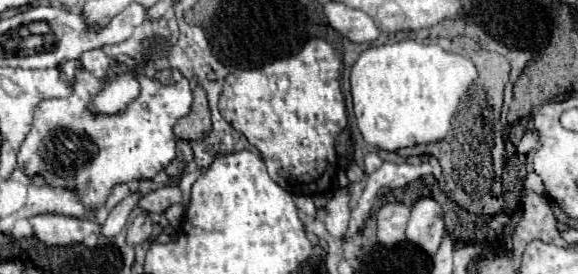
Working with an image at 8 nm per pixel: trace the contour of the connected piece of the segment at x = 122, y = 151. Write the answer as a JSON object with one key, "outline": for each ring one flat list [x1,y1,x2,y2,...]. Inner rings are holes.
{"outline":[[80,69,80,71,76,73,76,77,74,77,74,93,72,93,70,97,66,97,66,99,44,99,44,101,40,101,40,103,36,105,32,129,30,129,30,133,26,135,26,139,24,139,22,147,20,147,20,153,18,153,18,167,20,167,24,173,28,173,28,175,42,175,42,177,48,181,48,185,54,185,54,187,72,187,72,189,76,189,76,191,80,193,84,205,90,207,90,209,102,205,102,203,106,201,106,197,110,195,110,189,112,189,116,183,128,183,128,181,132,181,132,179,138,179,138,181,140,181,140,179,152,179,152,177,154,177,160,169,164,169,164,167,174,159,174,155,176,155,176,137,174,137,172,127,174,127,174,123,176,123,180,117,188,115,190,105,192,105,192,91,190,91,188,79,182,79,180,83,174,83,174,85,162,85,162,83,156,81,156,79,148,79,148,77,144,77,144,75,138,75,138,81,140,81,140,85,142,85,140,95,132,101,132,105,128,105,128,109,126,109,124,113,118,113,118,115,94,115,94,113,90,113,90,111,86,109,86,105,88,105,90,99,100,91,100,81,98,81,90,71]]}

